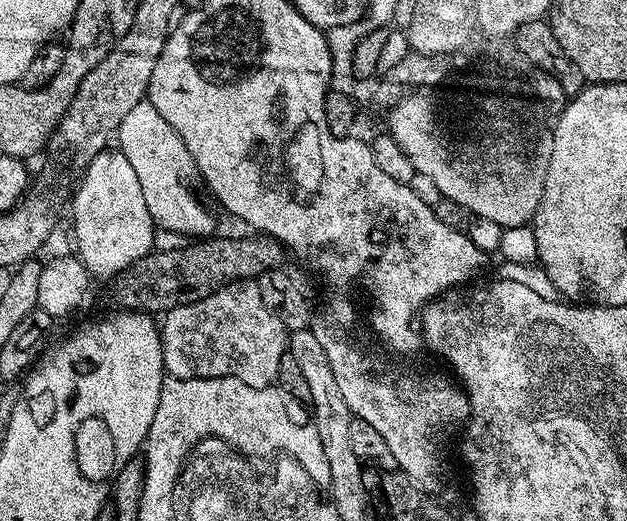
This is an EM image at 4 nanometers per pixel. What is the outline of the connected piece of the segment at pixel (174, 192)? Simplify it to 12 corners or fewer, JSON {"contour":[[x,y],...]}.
{"contour":[[148,99],[117,133],[158,231],[216,235],[191,155]]}

